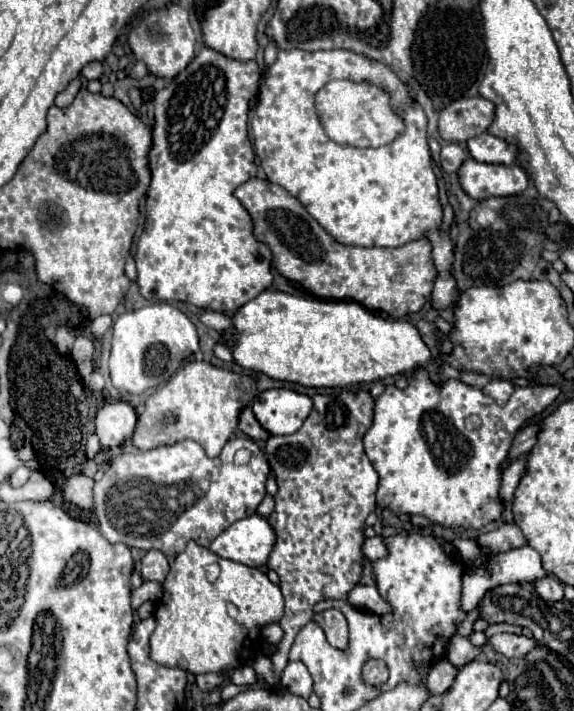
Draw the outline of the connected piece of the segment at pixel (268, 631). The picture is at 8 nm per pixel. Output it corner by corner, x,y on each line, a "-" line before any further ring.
267,624
267,626
263,626
261,628
261,634
263,634
263,638
269,642
269,644
279,644
279,640
283,638
283,630
281,630
281,626
279,624

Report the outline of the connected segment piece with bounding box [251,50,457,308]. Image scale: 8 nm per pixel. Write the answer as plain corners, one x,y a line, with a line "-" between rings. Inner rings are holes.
281,50
277,54
277,60
273,66
263,74
261,86
259,86
259,102
255,108
255,116
251,120
251,130
255,138
255,152
261,158
261,166
269,178
269,182
283,186
287,192
291,192
295,198
301,200
301,204
307,208
307,212
341,244
353,244
353,246
403,246
405,242
417,240
423,234
429,236
433,244
433,260
437,266
437,280
433,288
433,306
435,308
447,308
453,306
457,300
455,280
451,278
451,262
453,262
453,246
449,236
439,234
439,224
443,210
437,200
437,180
433,174
431,164
431,152
427,144
427,118
423,114
423,108
419,102
409,98
409,92
397,76
385,68
383,64
377,64
365,56
357,56
349,50
317,50
317,52
303,52
303,50
-
335,78
349,78
349,80
369,80
385,90
391,92
393,106
403,114
407,130
397,136
391,144
381,148
353,148
353,146
339,146
321,128
317,120
317,112
313,108
313,98
319,88
323,88
329,80

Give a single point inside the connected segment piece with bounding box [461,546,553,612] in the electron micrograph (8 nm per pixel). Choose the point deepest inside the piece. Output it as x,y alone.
524,564

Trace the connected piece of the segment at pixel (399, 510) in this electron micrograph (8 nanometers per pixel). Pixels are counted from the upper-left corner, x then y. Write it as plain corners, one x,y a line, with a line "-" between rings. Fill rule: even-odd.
419,370
409,378
405,390
387,386
375,400
373,424
363,438
365,454
379,474
377,504
395,514
419,514
429,518
433,524
455,530
479,530
499,520
505,512
505,502
499,496
503,478
501,468
509,460
515,434
531,418
549,408
557,396
557,386
517,386
509,402
499,408
497,402
485,396
479,388
471,388
459,380
445,380
441,386
435,386
425,370

